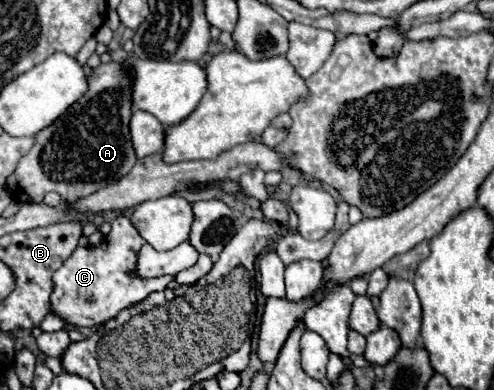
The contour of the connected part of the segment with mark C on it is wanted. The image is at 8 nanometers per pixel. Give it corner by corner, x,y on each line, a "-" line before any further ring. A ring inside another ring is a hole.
124,215
112,221
112,231
98,247
78,247
62,267
52,275
54,291
50,295
50,309
54,315
74,327
98,327
114,319
122,309
146,299
154,291
166,289
174,277
144,279
134,275
138,251
146,241
136,231
132,221

